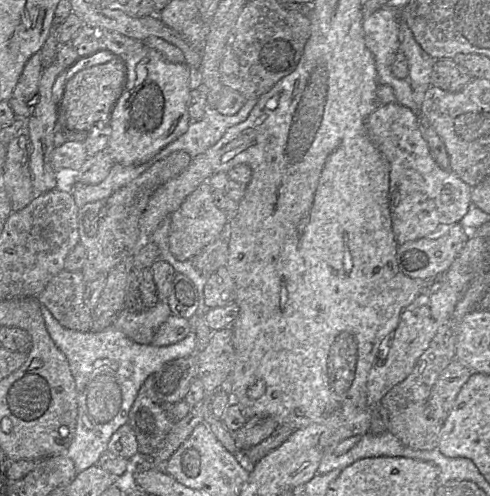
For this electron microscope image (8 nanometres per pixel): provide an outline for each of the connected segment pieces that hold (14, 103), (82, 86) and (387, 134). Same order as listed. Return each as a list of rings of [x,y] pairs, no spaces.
[[[39,51],[26,62],[13,93],[8,100],[16,118],[26,120],[33,114],[38,99],[39,81],[43,69]]]
[[[112,60],[75,74],[65,85],[58,104],[57,130],[63,131],[68,142],[84,142],[94,127],[103,126],[113,111],[126,83],[125,61]]]
[[[397,101],[382,104],[369,116],[368,131],[389,162],[392,227],[398,245],[460,223],[472,203],[473,187],[436,163],[422,135],[417,113]]]

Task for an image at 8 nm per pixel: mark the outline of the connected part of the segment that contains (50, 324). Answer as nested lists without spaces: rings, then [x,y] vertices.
[[[166,252],[166,257],[160,257],[171,264],[177,273],[182,273],[189,277],[197,287],[199,294],[199,305],[196,314],[189,319],[190,332],[181,341],[168,346],[154,346],[152,344],[139,344],[128,338],[123,332],[119,331],[113,325],[108,326],[101,332],[80,332],[63,327],[47,309],[40,303],[40,309],[46,324],[46,328],[57,345],[68,359],[71,372],[74,376],[77,388],[78,416],[77,427],[74,438],[66,451],[68,457],[72,459],[77,473],[80,473],[91,466],[97,465],[100,457],[107,451],[109,441],[112,435],[123,425],[128,424],[129,412],[138,396],[145,380],[158,371],[163,364],[173,359],[187,357],[197,353],[196,351],[196,324],[197,320],[203,317],[208,311],[204,301],[204,286],[208,276],[196,269],[190,260],[180,261],[174,255]]]

